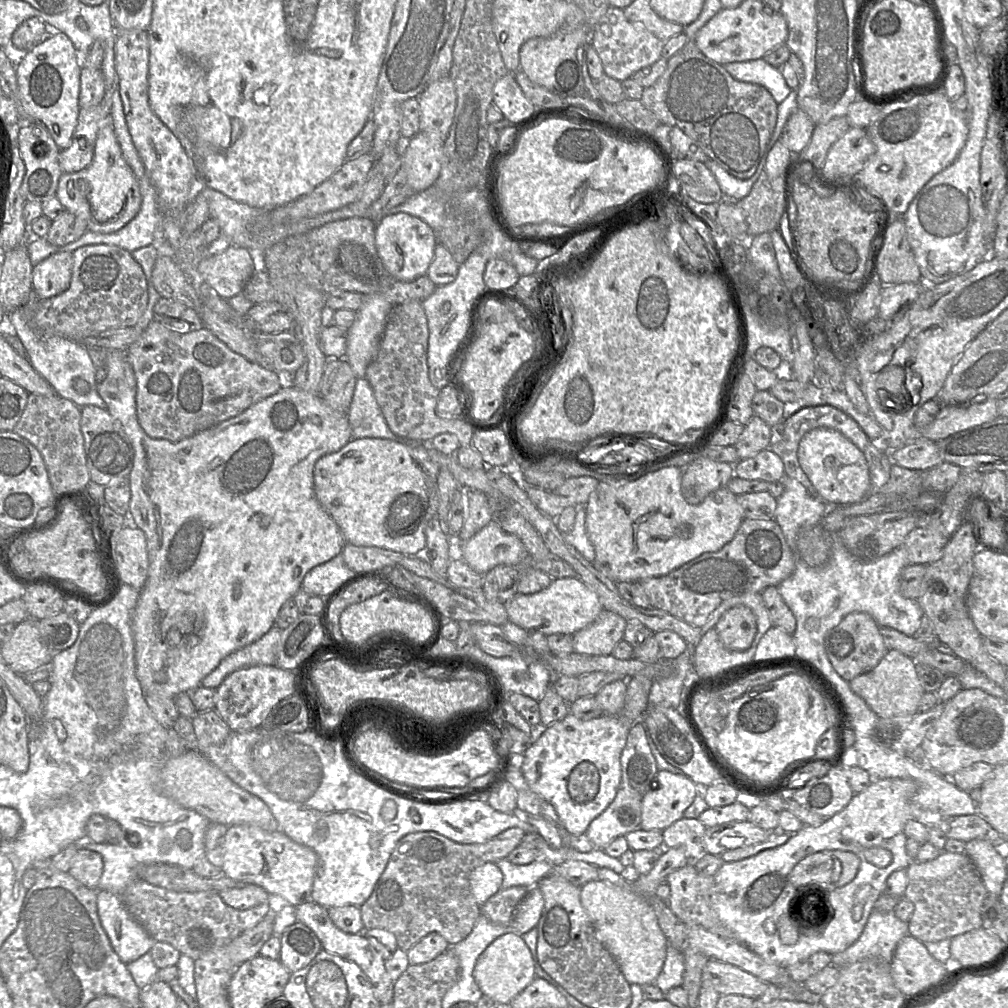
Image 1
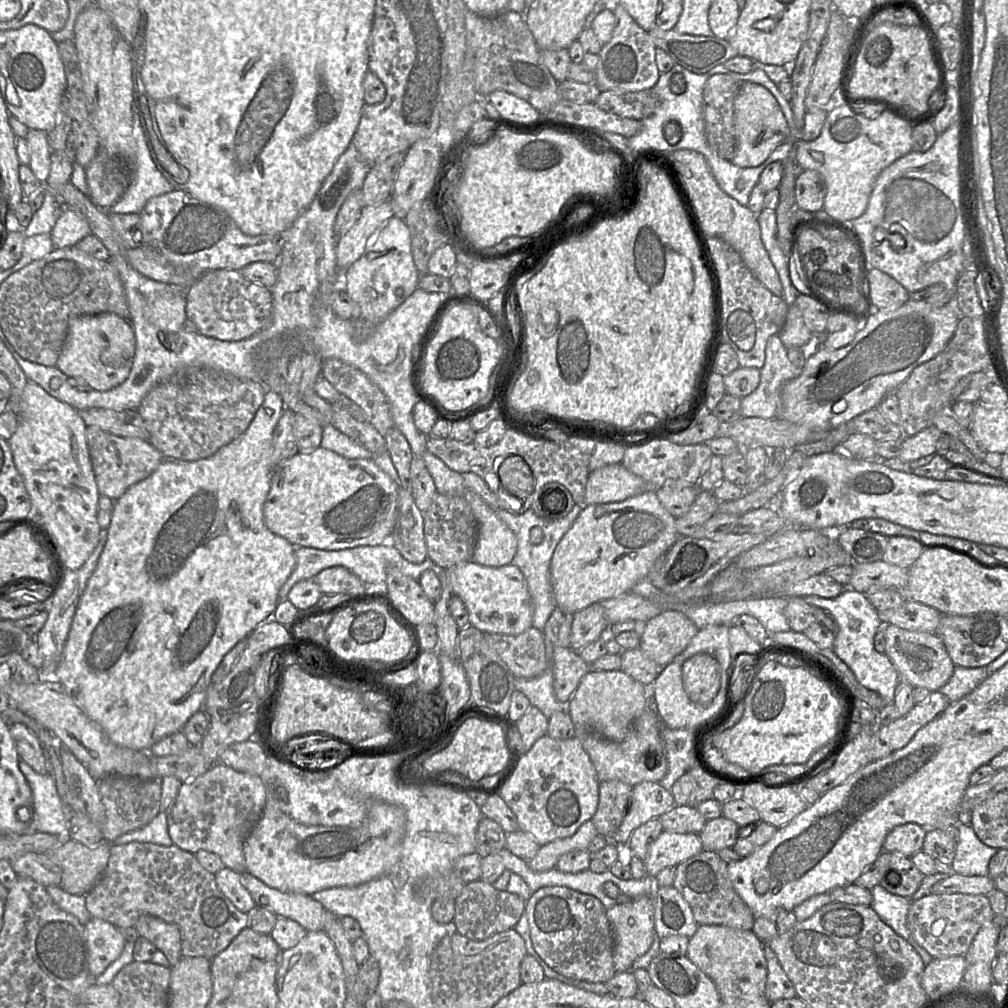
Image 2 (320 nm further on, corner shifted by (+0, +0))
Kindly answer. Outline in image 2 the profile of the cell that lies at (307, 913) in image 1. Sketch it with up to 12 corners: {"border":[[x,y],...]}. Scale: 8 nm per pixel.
{"border":[[246,870],[256,907],[323,931],[327,910],[311,895],[271,888]]}

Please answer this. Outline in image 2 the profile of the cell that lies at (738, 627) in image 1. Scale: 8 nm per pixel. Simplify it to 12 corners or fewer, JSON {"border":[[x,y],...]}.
{"border":[[710,654],[682,664],[691,700],[708,706],[720,688],[720,665]]}

